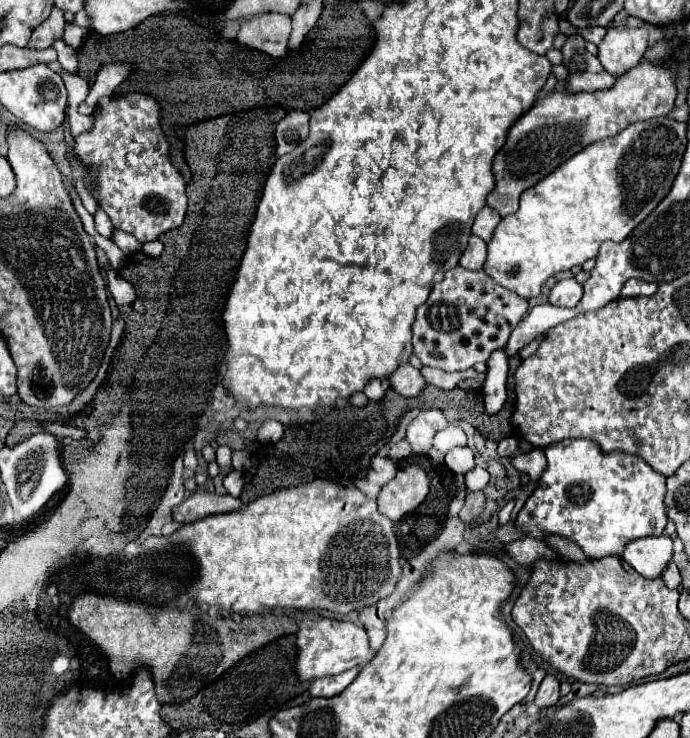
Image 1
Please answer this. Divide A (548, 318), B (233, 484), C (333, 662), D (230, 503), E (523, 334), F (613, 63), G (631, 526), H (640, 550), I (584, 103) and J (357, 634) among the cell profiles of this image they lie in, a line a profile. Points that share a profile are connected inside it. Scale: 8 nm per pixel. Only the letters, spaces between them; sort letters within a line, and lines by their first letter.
A E
B
C J
D
F
G
H
I

